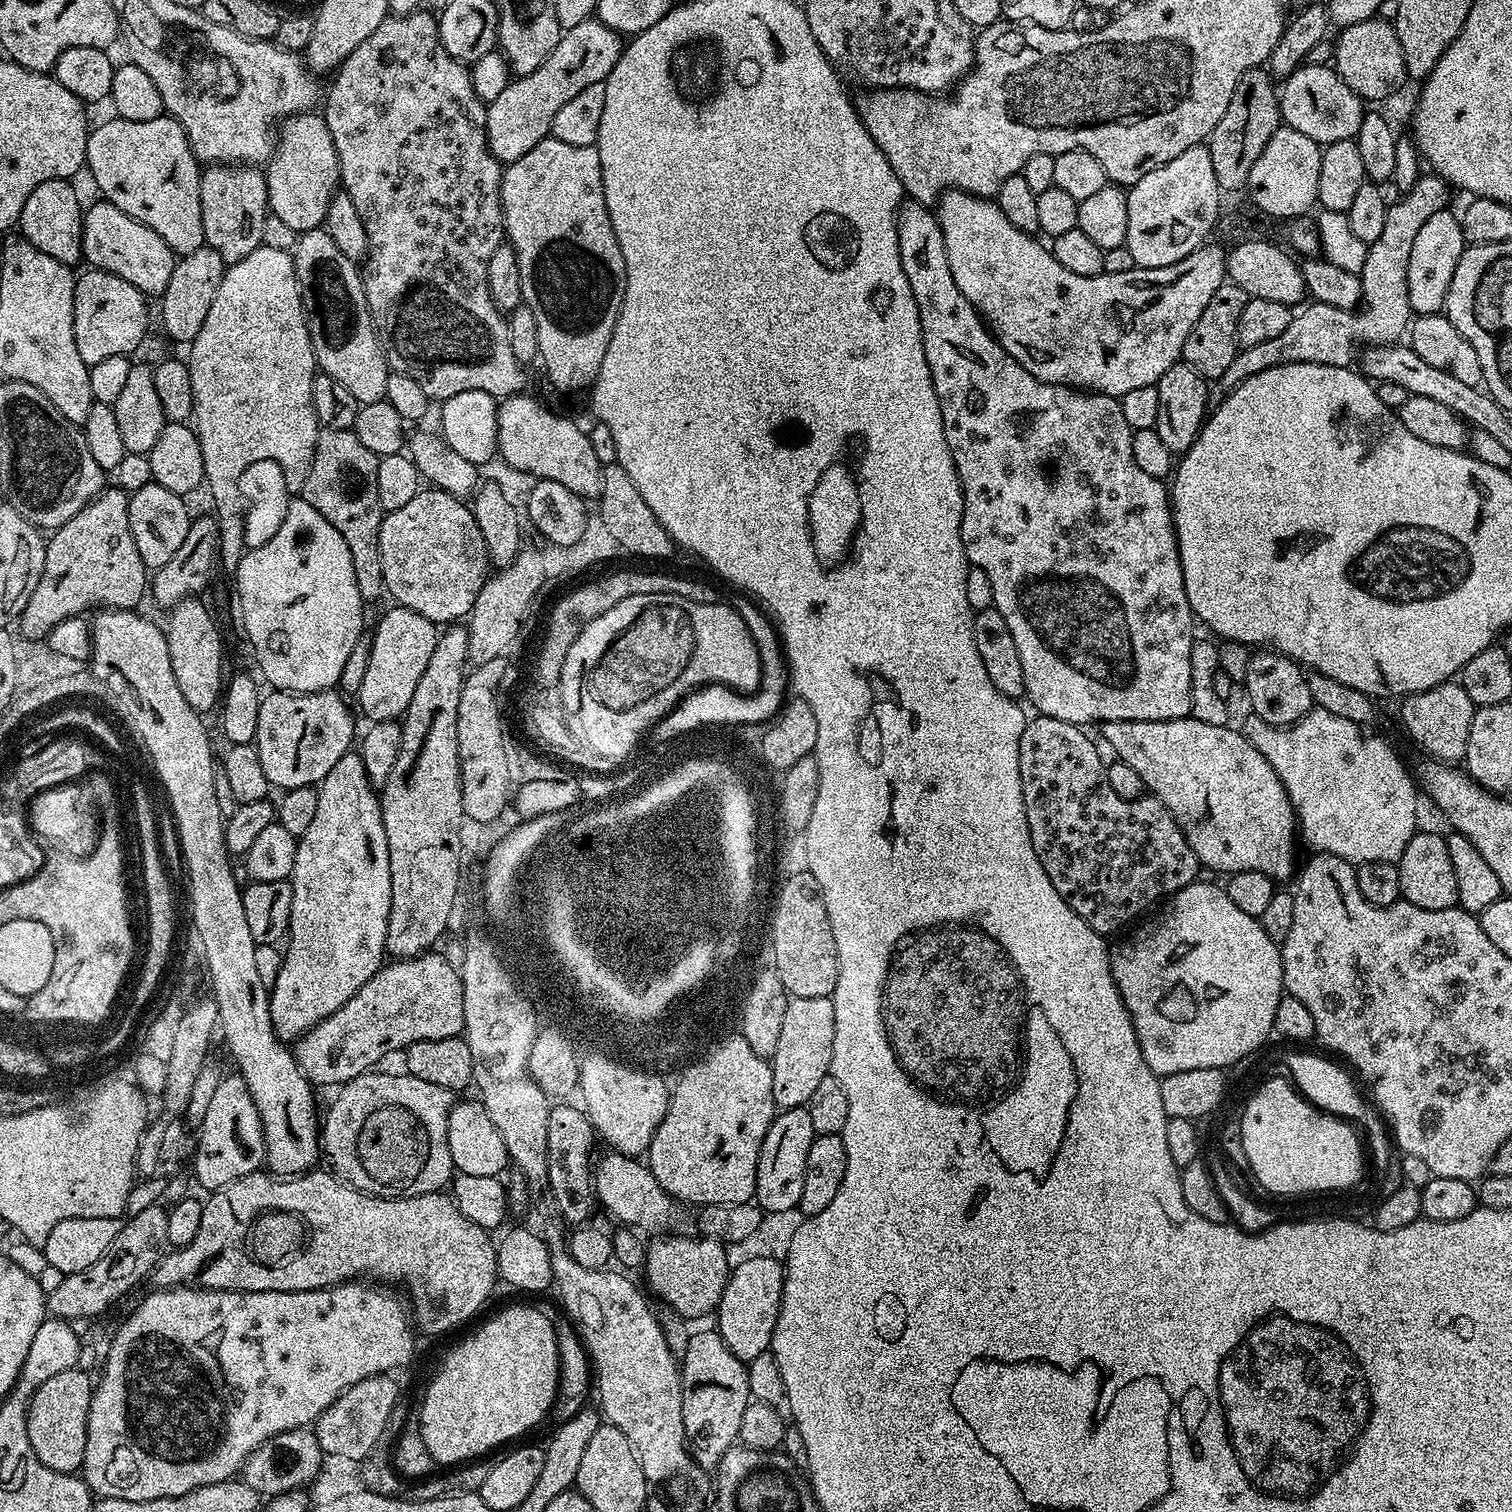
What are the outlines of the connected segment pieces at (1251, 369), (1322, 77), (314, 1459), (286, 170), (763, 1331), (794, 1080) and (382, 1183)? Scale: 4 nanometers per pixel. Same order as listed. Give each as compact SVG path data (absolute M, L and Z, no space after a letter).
M1421 174L1408 192L1396 198L1400 200L1393 199L1389 203L1386 222L1382 225L1378 242L1368 245L1365 266L1359 273L1364 295L1360 307L1351 312L1338 310L1338 306L1315 302L1309 303L1309 308L1301 307L1301 312L1297 311L1293 315L1290 326L1286 326L1282 334L1266 338L1266 342L1258 342L1258 346L1240 348L1226 374L1222 374L1214 382L1215 391L1217 388L1220 394L1230 393L1246 378L1279 364L1321 364L1346 368L1365 348L1397 343L1407 333L1414 316L1406 286L1406 270L1410 266L1410 250L1414 246L1414 238L1418 230L1422 230L1426 218L1449 207L1448 192L1450 193L1448 181L1435 174Z
M1301 64L1289 76L1283 77L1278 95L1281 121L1321 146L1355 140L1366 111L1365 101L1342 82L1335 67L1326 64Z
M295 1428L278 1434L273 1440L262 1442L258 1450L251 1452L244 1463L242 1478L264 1498L281 1496L287 1492L299 1492L311 1485L320 1472L324 1458L324 1451L318 1446L315 1431Z
M315 111L299 112L296 116L287 117L279 125L278 128L278 143L275 152L272 153L271 160L266 165L266 175L268 178L268 210L273 217L276 217L282 224L288 226L294 233L309 232L315 228L321 227L326 218L326 212L330 210L330 202L336 196L340 183L340 163L338 162L338 154L334 150L334 138L330 134L330 126L326 126L323 115L317 114Z
M755 1258L729 1271L728 1281L722 1290L720 1307L716 1309L714 1319L722 1342L726 1342L726 1346L730 1348L730 1354L747 1362L771 1349L783 1293L784 1264L779 1259Z
M827 996L789 999L782 1018L778 1050L770 1058L772 1093L777 1109L803 1108L818 1090L818 1082L830 1075L830 1058L834 1046L834 1006Z
M373 1070L364 1072L358 1078L348 1081L347 1084L339 1085L336 1097L332 1100L332 1105L328 1108L328 1113L322 1116L322 1152L332 1165L331 1171L339 1176L346 1184L352 1185L360 1192L369 1192L371 1196L386 1196L389 1200L398 1198L410 1198L411 1196L421 1196L431 1192L439 1192L453 1179L454 1169L450 1158L450 1146L448 1145L448 1115L452 1113L454 1103L454 1092L451 1088L434 1086L434 1082L422 1082L422 1078L401 1074L395 1076L392 1072L380 1072Z

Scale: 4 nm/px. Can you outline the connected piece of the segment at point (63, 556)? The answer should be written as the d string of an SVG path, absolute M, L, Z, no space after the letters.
M115 486L105 487L104 491L87 504L81 512L74 514L70 522L55 529L47 537L44 546L44 573L40 575L38 586L30 594L26 606L18 617L18 625L25 637L39 641L47 637L58 622L71 616L88 614L93 610L109 608L139 609L140 599L146 596L150 588L150 569L142 562L142 554L138 554L138 546L134 546L134 534L130 530L130 514L128 513L129 493Z

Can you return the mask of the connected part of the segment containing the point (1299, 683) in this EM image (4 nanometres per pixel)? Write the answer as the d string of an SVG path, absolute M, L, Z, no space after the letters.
M1256 650L1249 655L1242 688L1248 691L1248 704L1252 707L1249 709L1276 728L1298 722L1314 707L1305 669L1275 650Z

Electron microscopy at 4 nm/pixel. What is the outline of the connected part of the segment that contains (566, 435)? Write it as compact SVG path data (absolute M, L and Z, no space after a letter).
M517 394L505 396L498 404L498 456L504 459L516 472L529 472L536 480L562 482L566 490L574 490L574 494L584 497L585 501L592 502L599 497L602 490L604 465L598 462L594 455L594 446L590 446L587 431L579 428L572 420L550 412L544 405L539 404L532 396Z

